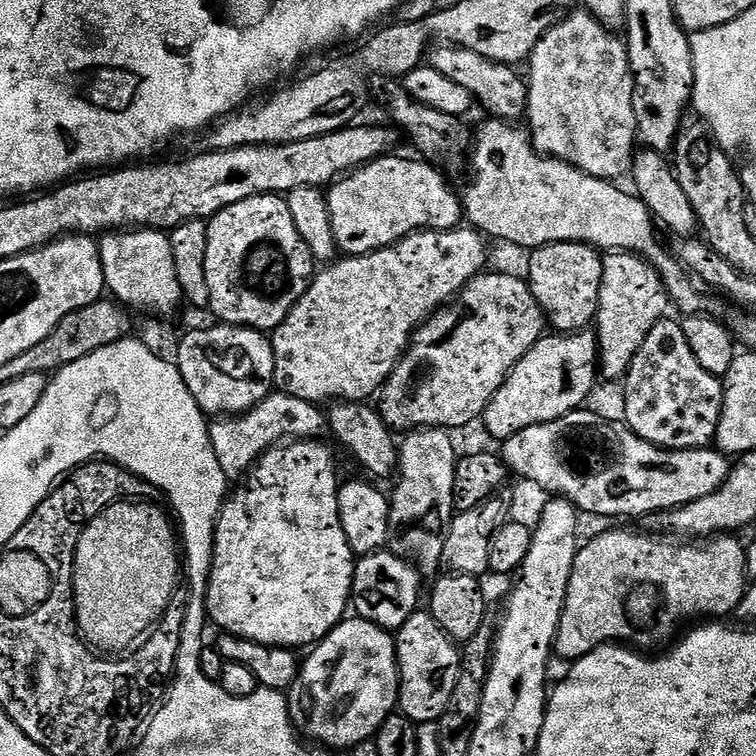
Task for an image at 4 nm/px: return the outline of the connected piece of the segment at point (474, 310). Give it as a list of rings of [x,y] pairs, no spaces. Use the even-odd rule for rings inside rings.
[[[485,271],[461,290],[451,307],[435,312],[416,329],[407,352],[396,363],[396,368],[388,375],[388,381],[378,393],[380,416],[393,430],[457,430],[466,427],[471,420],[479,421],[490,398],[494,398],[514,365],[539,342],[545,332],[544,312],[538,306],[527,279],[520,277],[519,280],[504,272]]]

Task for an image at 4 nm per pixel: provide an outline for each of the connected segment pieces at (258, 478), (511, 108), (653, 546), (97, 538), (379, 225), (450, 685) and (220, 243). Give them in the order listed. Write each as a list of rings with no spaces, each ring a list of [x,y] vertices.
[[[313,438],[269,448],[254,465],[252,471],[248,473],[243,483],[237,487],[241,488],[237,492],[235,489],[220,508],[220,516],[216,520],[216,533],[214,534],[214,554],[208,579],[206,606],[208,607],[209,621],[213,625],[216,623],[221,628],[219,630],[221,633],[246,638],[250,642],[262,642],[262,646],[270,646],[271,648],[301,650],[300,648],[307,649],[309,646],[315,646],[321,640],[325,640],[339,626],[341,620],[345,619],[347,612],[344,611],[349,611],[350,608],[354,570],[358,557],[352,551],[350,542],[346,542],[346,530],[342,530],[342,522],[338,514],[338,494],[340,493],[341,481],[336,480],[336,460],[332,457],[331,450],[320,443],[324,442]]]
[[[436,46],[427,53],[427,67],[438,70],[450,82],[458,82],[462,90],[472,95],[473,101],[480,104],[489,113],[489,117],[505,122],[520,122],[528,115],[528,86],[523,75],[520,76],[511,64],[496,64],[492,60],[482,58],[482,54],[474,54],[474,50],[466,50],[455,46]]]
[[[604,532],[594,537],[574,558],[554,645],[555,655],[575,662],[604,644],[615,643],[636,650],[652,650],[648,648],[667,645],[681,631],[680,624],[687,625],[697,618],[731,617],[738,602],[742,602],[746,587],[746,548],[736,539],[732,534],[720,534],[705,543],[708,544],[705,548],[699,548],[696,542],[671,544],[660,536],[643,536],[640,532]]]
[[[117,502],[96,513],[96,517],[88,523],[80,535],[80,541],[76,547],[76,560],[72,563],[72,593],[76,595],[76,627],[80,629],[80,633],[88,633],[88,636],[96,641],[96,649],[101,652],[105,648],[120,648],[121,645],[132,640],[132,637],[136,636],[136,633],[140,632],[140,629],[144,628],[148,621],[164,608],[165,600],[168,600],[168,595],[172,591],[173,582],[179,581],[182,576],[182,560],[178,555],[178,536],[174,531],[174,524],[169,513],[167,511],[164,513],[162,509],[155,508],[152,504],[128,503],[132,502]]]
[[[396,155],[372,160],[327,189],[330,230],[337,249],[345,257],[365,256],[389,248],[413,232],[445,232],[461,227],[461,197],[444,181],[443,174],[436,169],[439,167],[420,158],[407,160]]]
[[[417,610],[413,616],[406,618],[404,625],[395,633],[394,639],[396,661],[400,671],[399,711],[418,726],[435,725],[442,718],[442,713],[446,711],[446,706],[450,702],[450,694],[454,694],[454,686],[458,682],[460,673],[461,649],[457,641],[451,640],[442,630],[442,626],[438,626],[438,622],[428,610]]]
[[[283,195],[251,196],[226,206],[208,221],[208,308],[219,323],[257,328],[265,334],[275,332],[306,294],[313,275],[312,255],[294,226],[294,218],[290,218],[290,206]]]

